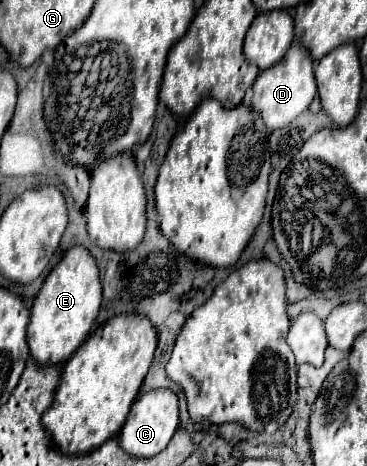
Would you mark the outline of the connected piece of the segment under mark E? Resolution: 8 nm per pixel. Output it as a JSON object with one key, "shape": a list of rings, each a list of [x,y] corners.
{"shape":[[[76,245],[64,253],[60,263],[46,277],[30,308],[28,349],[40,365],[60,365],[86,341],[102,303],[102,285],[96,259],[86,247]]]}

